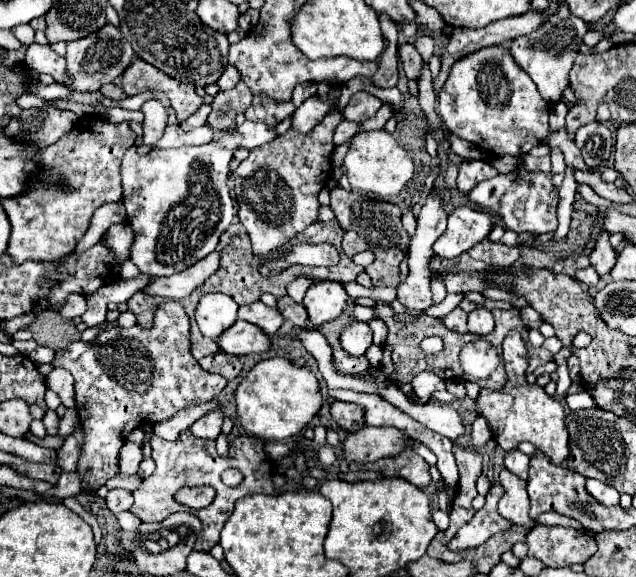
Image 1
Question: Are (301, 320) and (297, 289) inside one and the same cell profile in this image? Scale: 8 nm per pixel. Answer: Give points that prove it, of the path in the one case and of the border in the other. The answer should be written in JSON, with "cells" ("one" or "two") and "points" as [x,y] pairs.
{"cells":"two","points":[[287,295],[290,298],[292,298],[294,302],[297,302],[298,304],[302,303]]}

